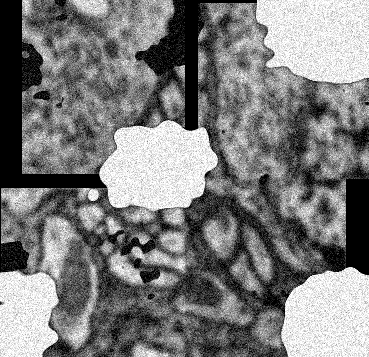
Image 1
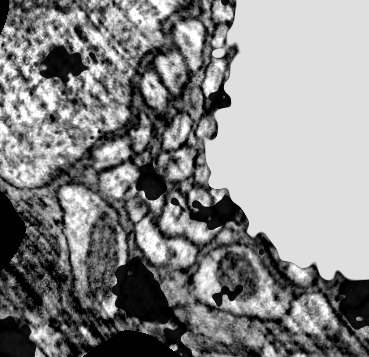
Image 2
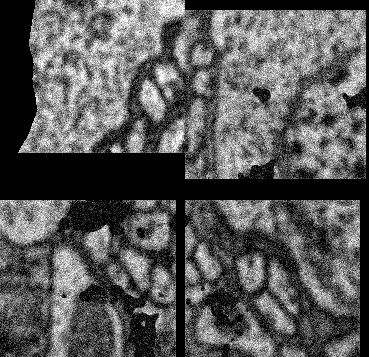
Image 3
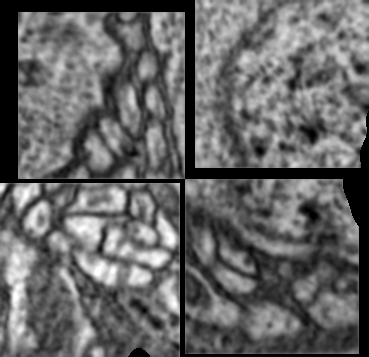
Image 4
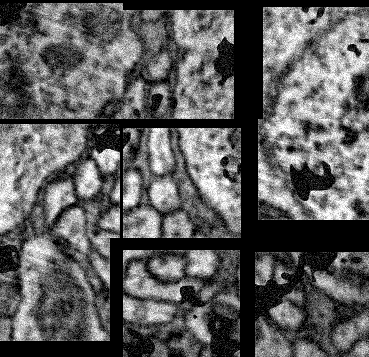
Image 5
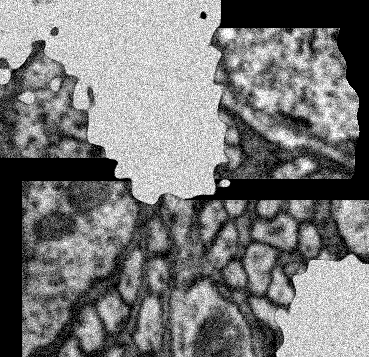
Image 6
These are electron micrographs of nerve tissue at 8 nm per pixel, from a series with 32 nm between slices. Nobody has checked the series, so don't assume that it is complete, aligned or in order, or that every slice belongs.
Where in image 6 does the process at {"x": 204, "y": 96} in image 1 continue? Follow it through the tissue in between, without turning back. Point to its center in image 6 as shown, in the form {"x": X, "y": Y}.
{"x": 147, "y": 339}

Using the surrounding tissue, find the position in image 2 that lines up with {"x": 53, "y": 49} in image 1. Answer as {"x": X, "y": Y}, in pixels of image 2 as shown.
{"x": 36, "y": 34}

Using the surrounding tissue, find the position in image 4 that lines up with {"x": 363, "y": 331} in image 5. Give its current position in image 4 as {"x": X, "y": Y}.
{"x": 327, "y": 283}

